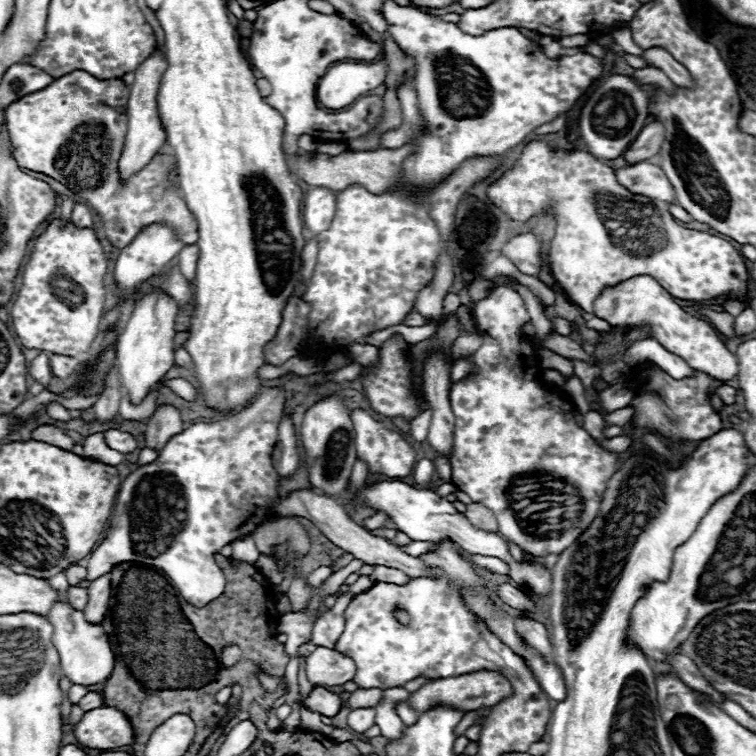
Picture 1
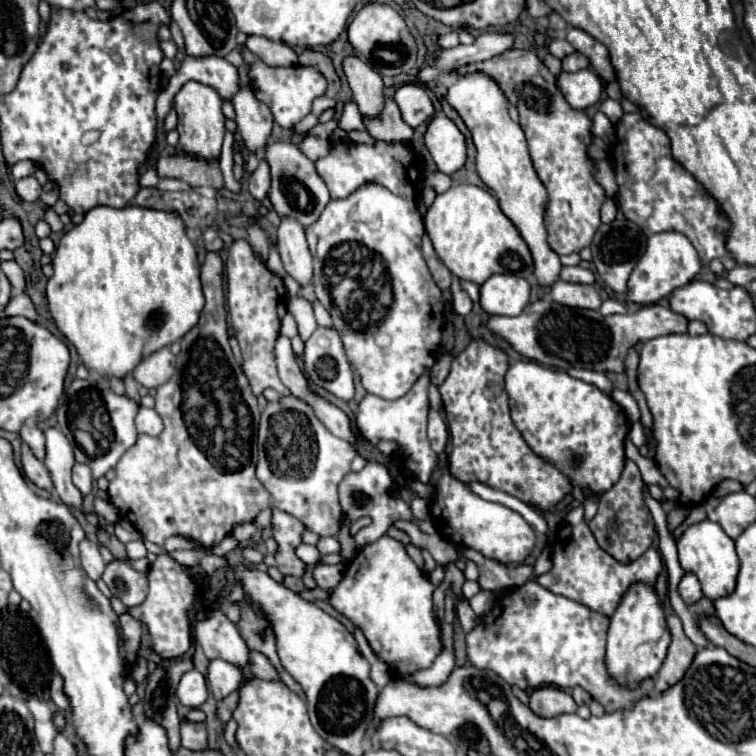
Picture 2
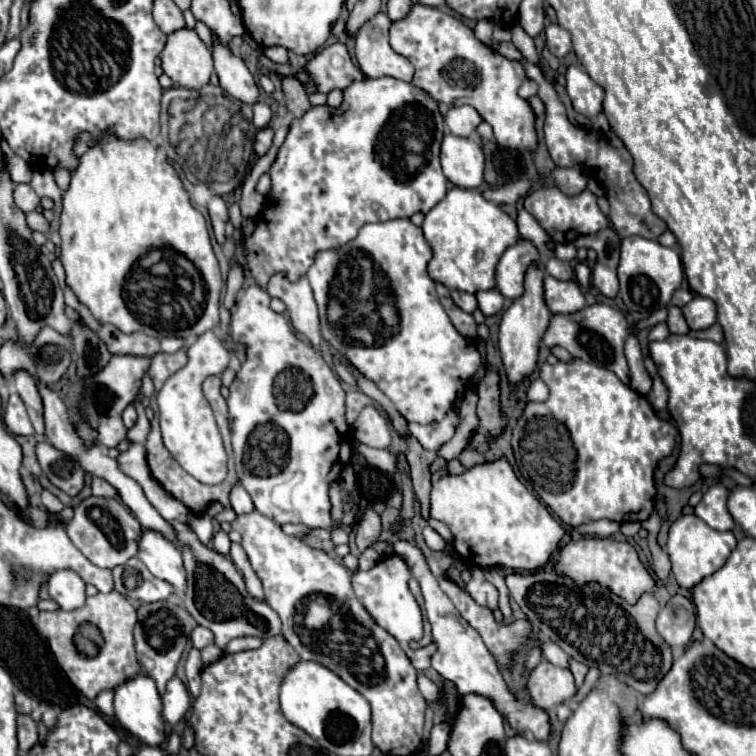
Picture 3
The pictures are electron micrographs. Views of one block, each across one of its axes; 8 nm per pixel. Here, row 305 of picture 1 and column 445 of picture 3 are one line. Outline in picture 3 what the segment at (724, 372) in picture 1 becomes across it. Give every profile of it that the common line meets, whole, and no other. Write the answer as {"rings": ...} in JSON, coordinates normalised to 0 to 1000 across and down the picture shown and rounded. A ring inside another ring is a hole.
{"rings":[[[526,714],[521,720],[521,733],[529,735],[537,743],[537,749],[545,757],[545,762],[556,772],[556,780],[558,780],[558,788],[561,788],[563,815],[566,815],[566,823],[571,828],[571,849],[577,852],[577,865],[571,865],[571,870],[569,870],[571,873],[571,884],[579,886],[579,892],[585,897],[593,897],[606,910],[606,918],[630,915],[630,918],[638,918],[638,921],[648,923],[653,929],[653,934],[672,950],[672,955],[683,966],[701,968],[709,979],[722,979],[725,971],[728,971],[725,944],[720,939],[704,934],[704,931],[693,931],[690,926],[683,926],[672,915],[672,907],[669,907],[667,897],[661,894],[656,873],[651,870],[651,865],[640,854],[635,839],[603,810],[603,804],[595,796],[595,791],[582,780],[579,767],[569,757],[569,749],[566,749],[563,735],[556,728],[556,722],[550,717],[545,717],[545,714]]]}

